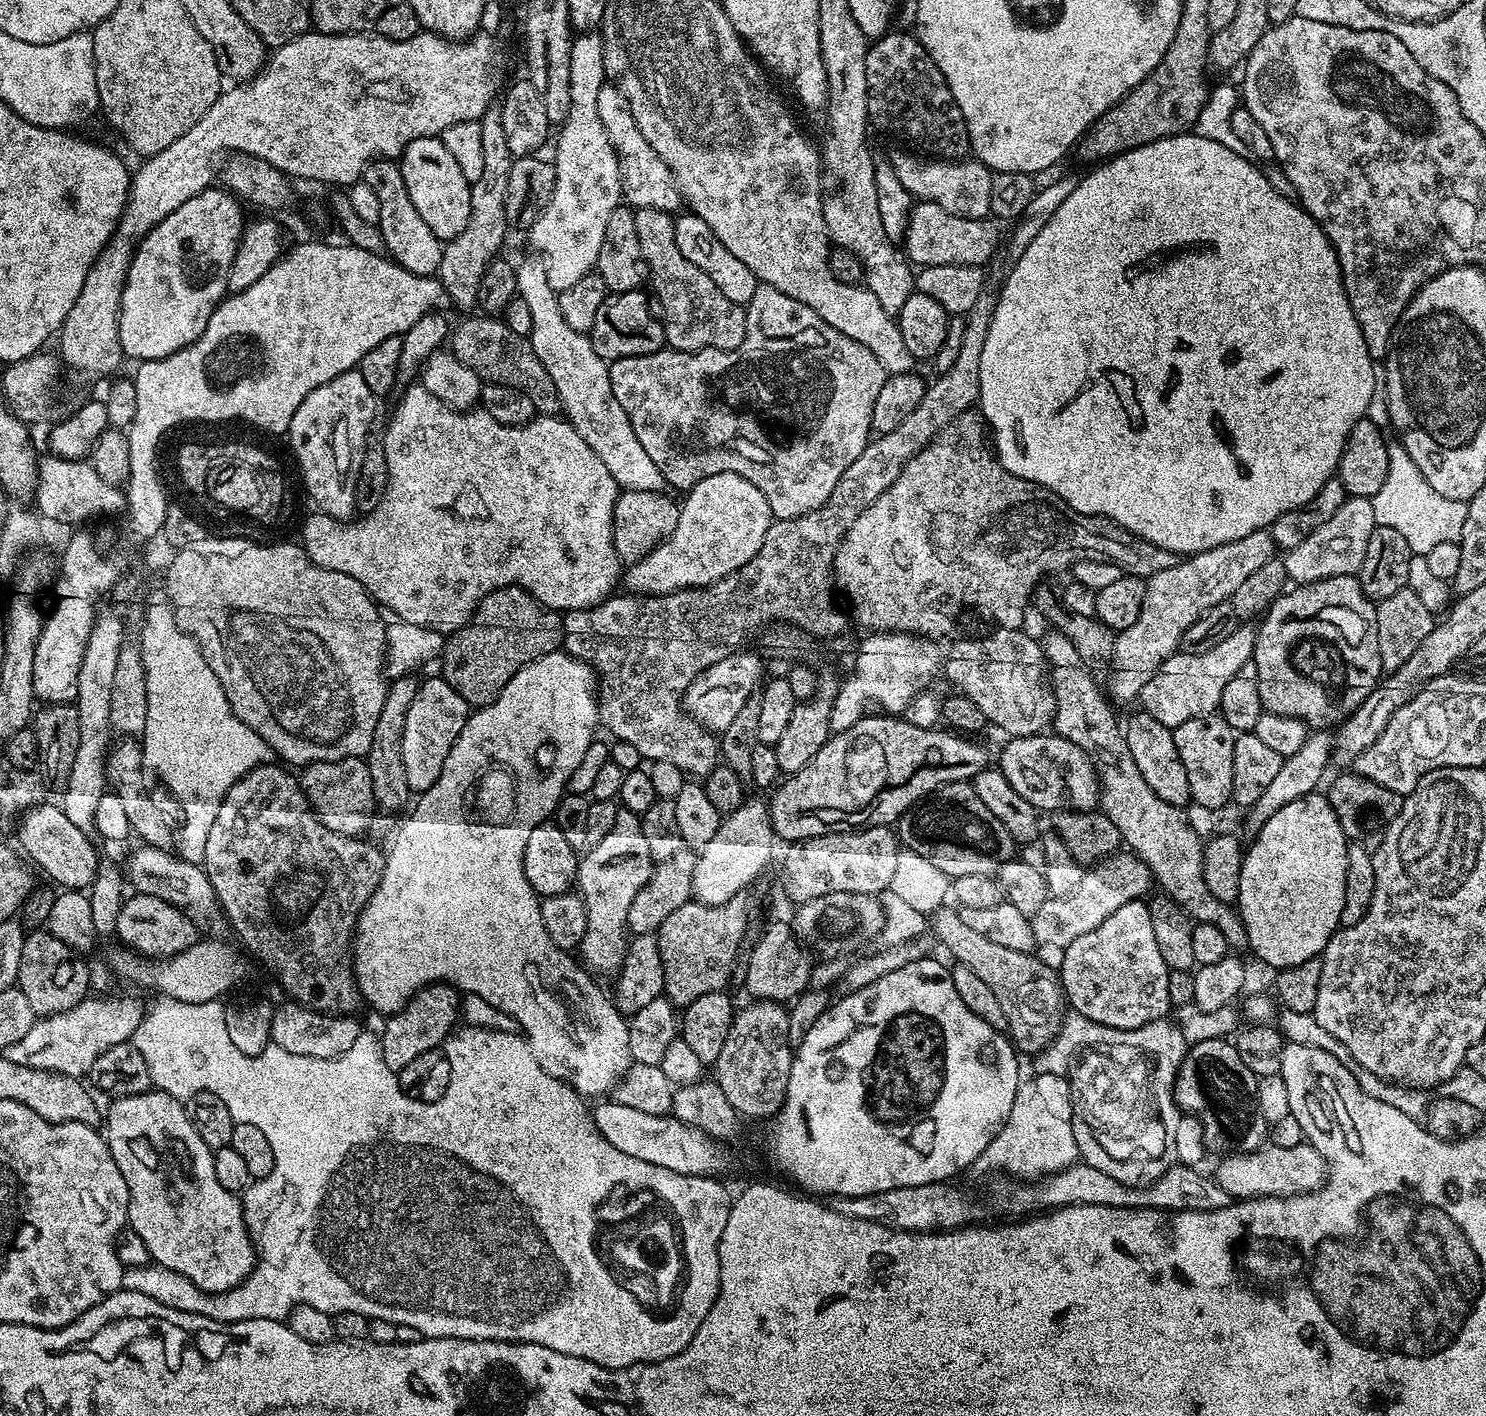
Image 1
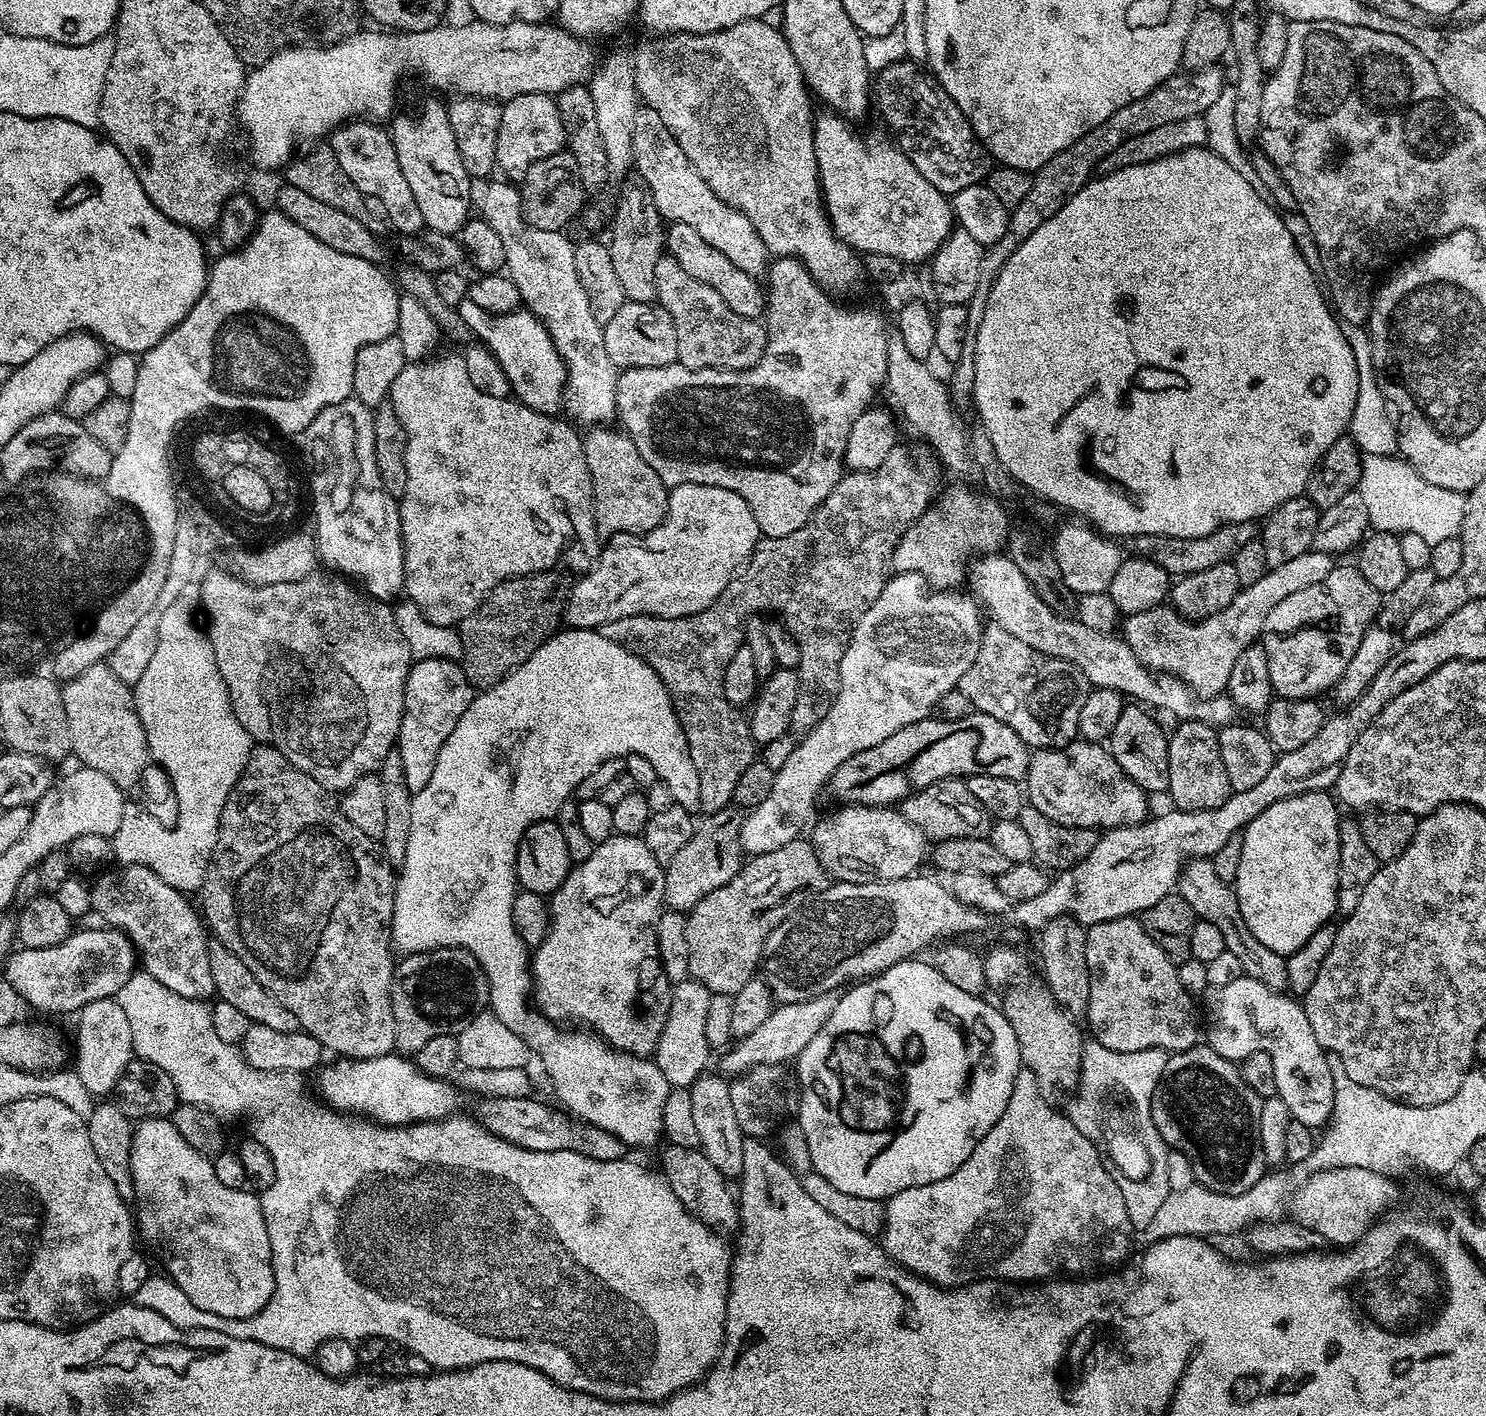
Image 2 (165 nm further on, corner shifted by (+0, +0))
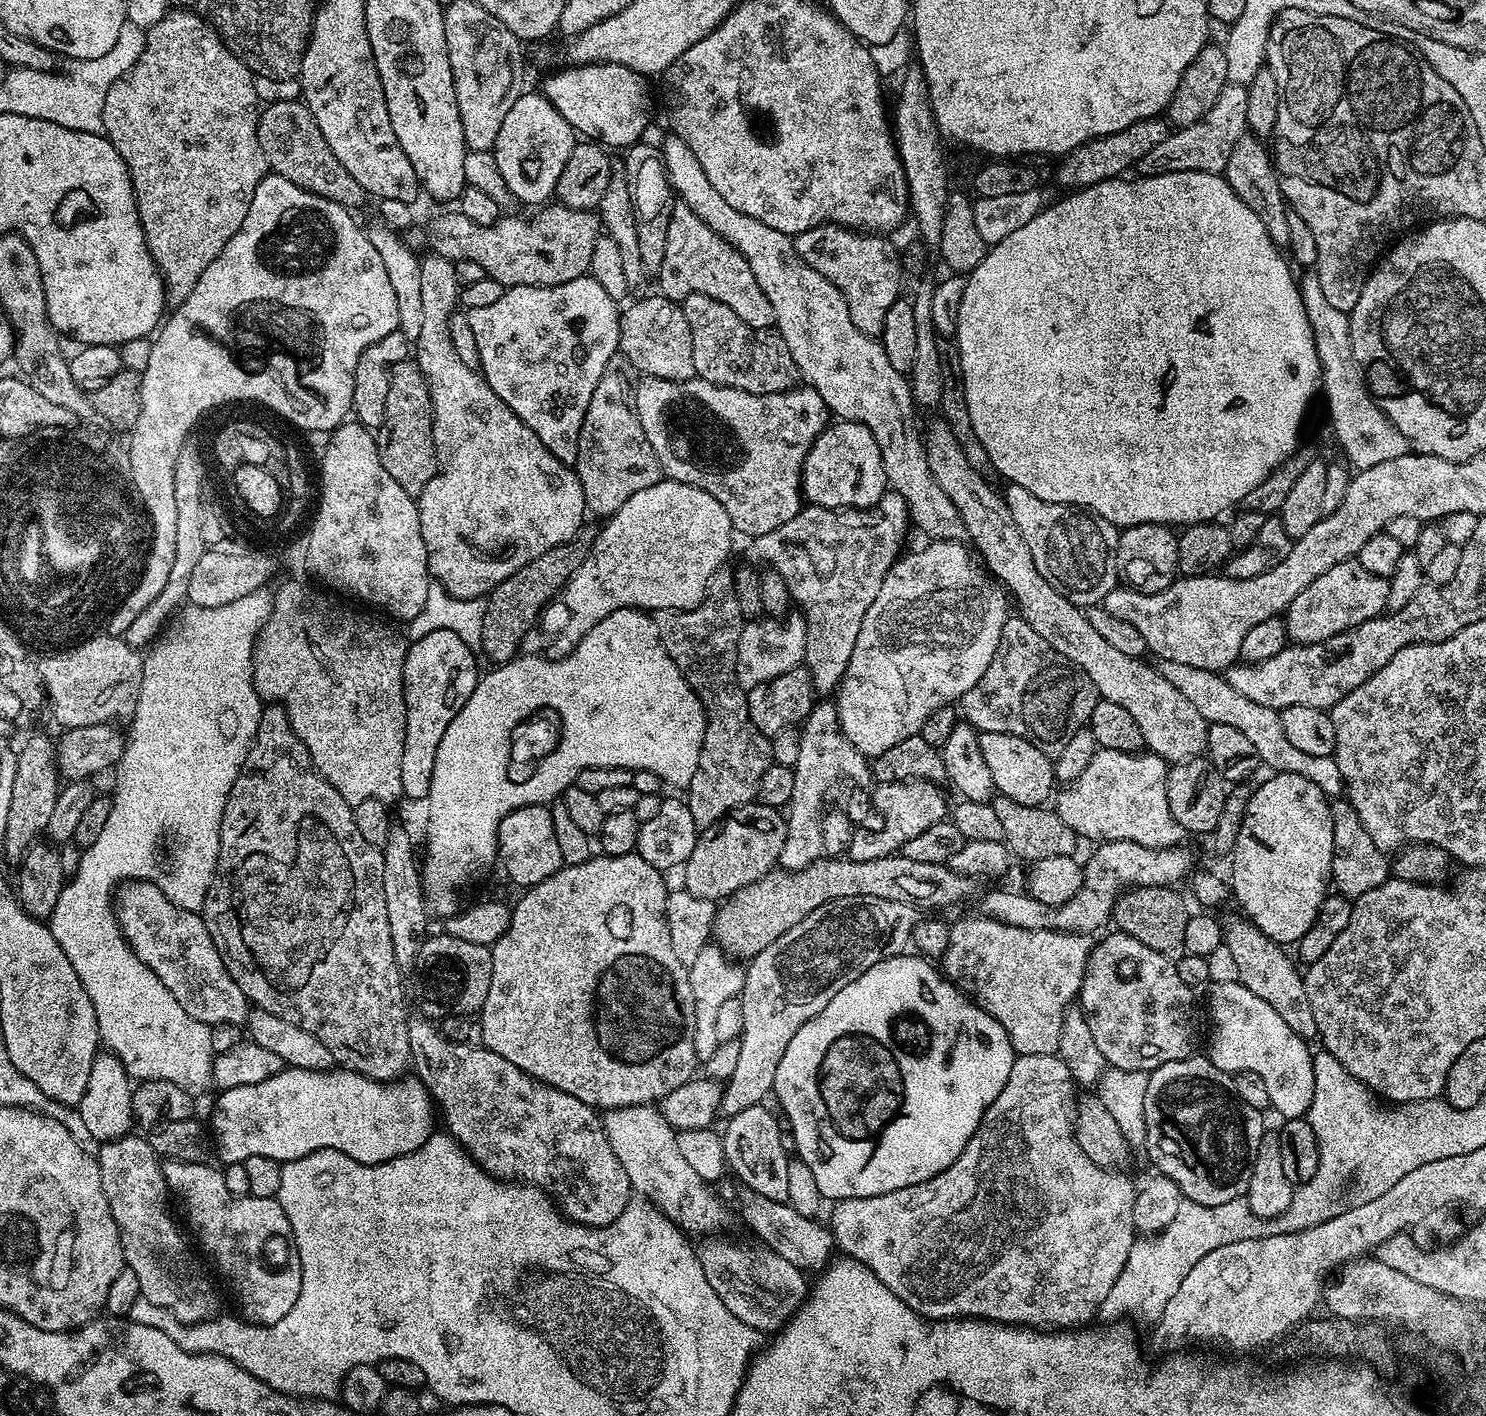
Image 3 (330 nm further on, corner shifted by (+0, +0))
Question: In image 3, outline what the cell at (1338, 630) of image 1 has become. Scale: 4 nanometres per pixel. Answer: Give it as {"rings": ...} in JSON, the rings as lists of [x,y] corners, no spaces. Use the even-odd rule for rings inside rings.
{"rings":[[[1359,559],[1338,562],[1338,566],[1326,570],[1322,578],[1314,578],[1314,582],[1310,582],[1310,586],[1306,586],[1306,590],[1302,590],[1294,602],[1290,602],[1283,617],[1288,627],[1288,639],[1298,644],[1313,644],[1357,628],[1362,622],[1374,619],[1387,609],[1389,594],[1387,579],[1370,574],[1370,570],[1360,565]]]}

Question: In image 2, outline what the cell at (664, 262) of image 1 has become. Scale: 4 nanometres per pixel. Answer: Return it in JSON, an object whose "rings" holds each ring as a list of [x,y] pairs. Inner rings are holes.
{"rings":[[[663,254],[654,266],[656,300],[660,307],[674,318],[674,330],[678,334],[677,361],[690,370],[703,368],[752,368],[766,348],[768,329],[759,319],[742,318],[722,302],[722,297],[686,274],[682,266],[670,255]]]}

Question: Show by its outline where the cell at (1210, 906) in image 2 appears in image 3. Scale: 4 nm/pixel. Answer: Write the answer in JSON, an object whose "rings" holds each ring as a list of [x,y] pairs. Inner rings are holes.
{"rings":[[[1239,918],[1223,925],[1223,944],[1234,953],[1234,959],[1238,966],[1238,982],[1246,986],[1262,1002],[1266,1002],[1279,1016],[1306,1041],[1311,1041],[1316,1036],[1314,1026],[1314,1010],[1310,1010],[1310,998],[1306,998],[1306,986],[1301,969],[1296,969],[1297,961],[1287,956],[1285,949],[1275,944],[1258,926],[1254,926],[1251,920]],[[1296,963],[1296,964],[1295,964]]]}

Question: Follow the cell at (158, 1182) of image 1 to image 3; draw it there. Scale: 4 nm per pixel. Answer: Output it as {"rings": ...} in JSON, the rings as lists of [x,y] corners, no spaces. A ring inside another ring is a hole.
{"rings":[[[165,1159],[162,1167],[168,1183],[169,1193],[176,1196],[189,1208],[188,1224],[196,1235],[196,1240],[212,1255],[216,1268],[228,1279],[236,1300],[240,1303],[240,1312],[250,1324],[273,1324],[286,1318],[298,1302],[302,1290],[302,1262],[298,1258],[296,1243],[292,1237],[292,1227],[286,1218],[276,1197],[258,1198],[257,1196],[235,1196],[226,1190],[224,1173],[219,1167],[211,1168],[211,1163],[191,1164],[181,1160]]]}

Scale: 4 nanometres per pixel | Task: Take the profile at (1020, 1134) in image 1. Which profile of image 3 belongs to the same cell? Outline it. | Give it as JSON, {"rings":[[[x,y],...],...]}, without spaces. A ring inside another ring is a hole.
{"rings":[[[1059,1054],[1017,1056],[1010,1070],[1010,1078],[1006,1078],[1006,1086],[1002,1086],[1002,1094],[998,1094],[998,1098],[994,1098],[992,1105],[984,1111],[984,1117],[974,1130],[970,1142],[966,1142],[960,1157],[946,1170],[942,1170],[942,1174],[902,1190],[890,1190],[890,1194],[841,1200],[833,1207],[836,1209],[832,1212],[830,1231],[839,1249],[865,1264],[890,1291],[902,1298],[902,1302],[909,1304],[919,1316],[925,1316],[928,1320],[975,1318],[1033,1330],[1072,1330],[1095,1321],[1102,1302],[1106,1302],[1106,1294],[1110,1294],[1114,1282],[1118,1282],[1118,1276],[1126,1266],[1126,1258],[1130,1258],[1130,1250],[1138,1239],[1134,1226],[1134,1202],[1138,1188],[1124,1177],[1123,1171],[1098,1166],[1090,1162],[1086,1154],[1082,1154],[1082,1146],[1078,1146],[1076,1141],[1072,1088],[1072,1075]]]}

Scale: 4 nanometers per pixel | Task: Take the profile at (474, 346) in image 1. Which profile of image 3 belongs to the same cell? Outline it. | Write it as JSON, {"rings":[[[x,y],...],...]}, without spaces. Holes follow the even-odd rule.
{"rings":[[[299,99],[271,101],[260,113],[256,133],[258,146],[262,146],[262,154],[266,154],[266,162],[275,175],[310,190],[312,194],[330,198],[346,209],[357,210],[363,206],[366,201],[364,188],[358,186],[350,170],[346,170],[346,166],[334,158],[334,150],[330,150],[310,110]]]}

